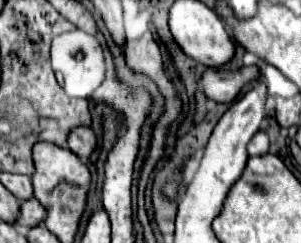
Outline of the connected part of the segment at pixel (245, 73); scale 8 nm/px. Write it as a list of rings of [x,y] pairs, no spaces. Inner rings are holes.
[[[243,66],[235,72],[231,70],[205,70],[201,82],[205,86],[207,98],[215,102],[233,102],[243,86],[259,80],[261,70],[257,66]]]

